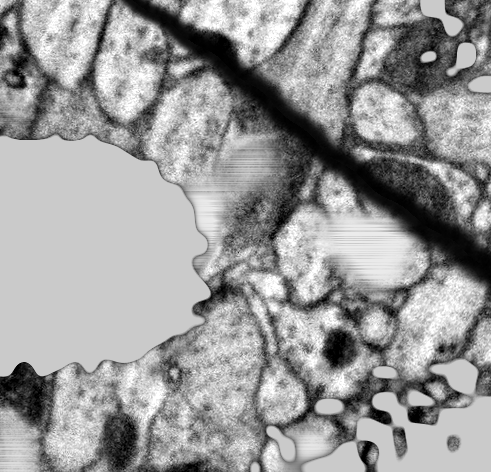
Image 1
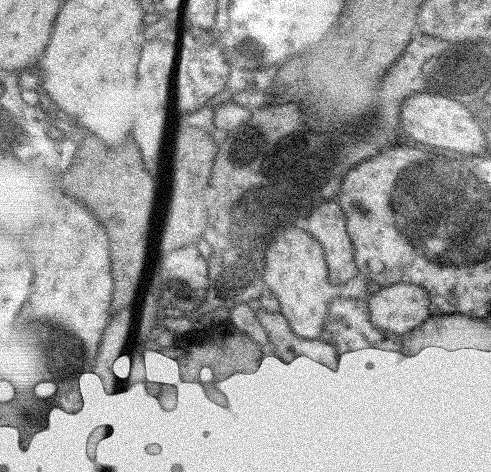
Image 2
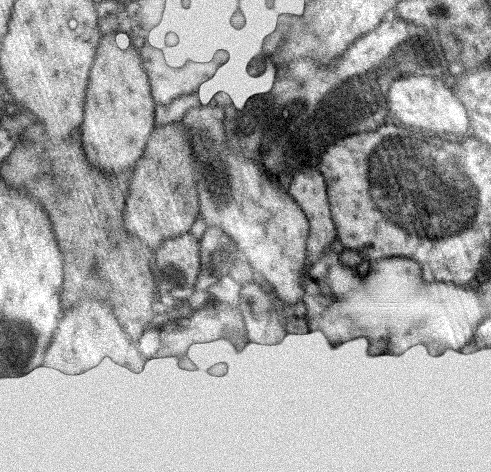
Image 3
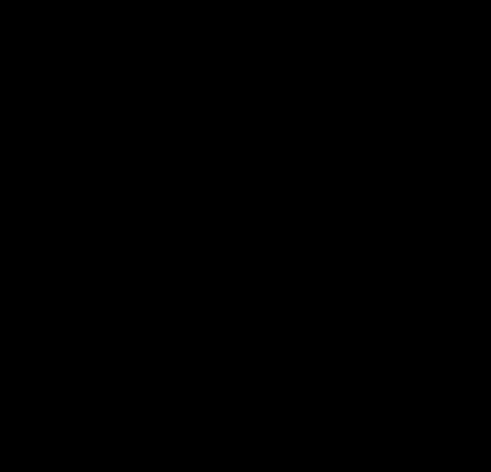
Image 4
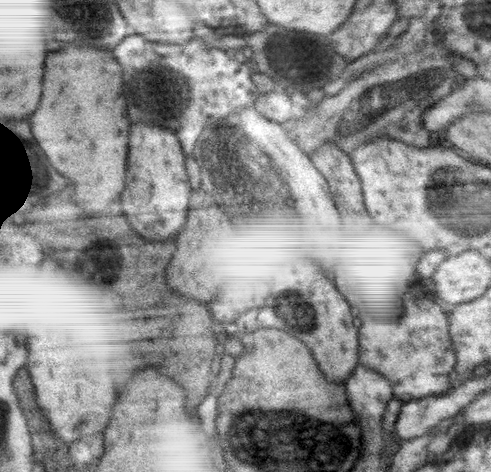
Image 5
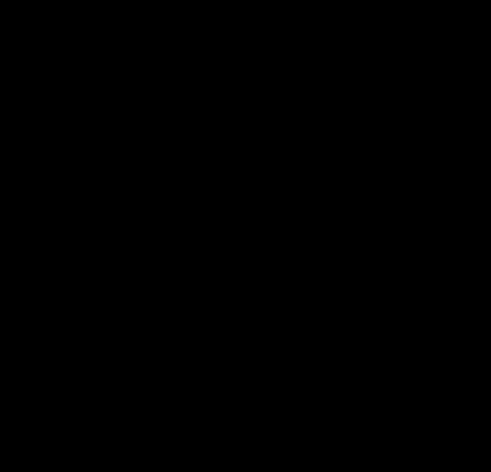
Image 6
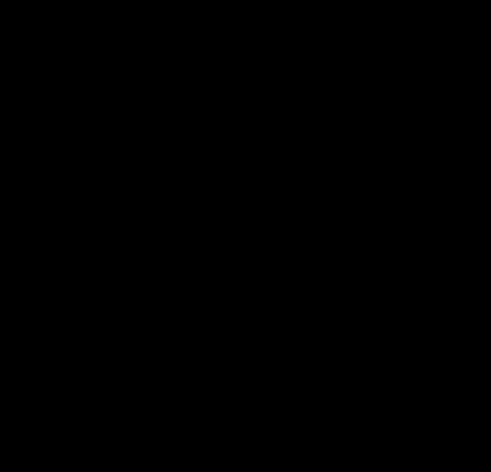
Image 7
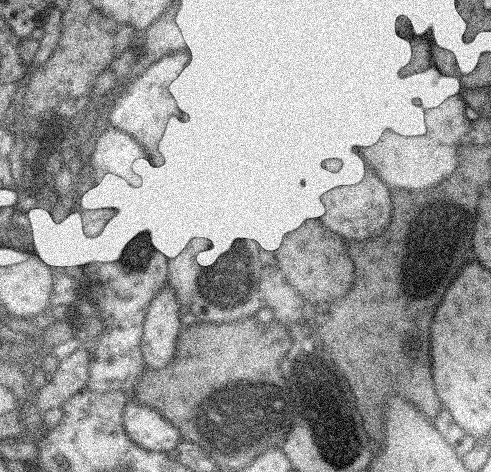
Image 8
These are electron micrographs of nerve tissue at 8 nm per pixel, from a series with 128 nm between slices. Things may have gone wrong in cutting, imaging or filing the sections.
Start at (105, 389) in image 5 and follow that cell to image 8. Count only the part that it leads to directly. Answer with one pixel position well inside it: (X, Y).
(468, 343)

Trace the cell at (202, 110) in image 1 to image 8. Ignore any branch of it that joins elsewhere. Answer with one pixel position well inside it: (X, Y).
(314, 262)

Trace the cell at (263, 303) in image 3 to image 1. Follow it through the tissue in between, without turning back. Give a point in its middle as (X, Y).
(282, 399)

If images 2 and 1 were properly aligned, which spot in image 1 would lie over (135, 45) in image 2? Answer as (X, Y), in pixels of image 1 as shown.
(106, 3)

